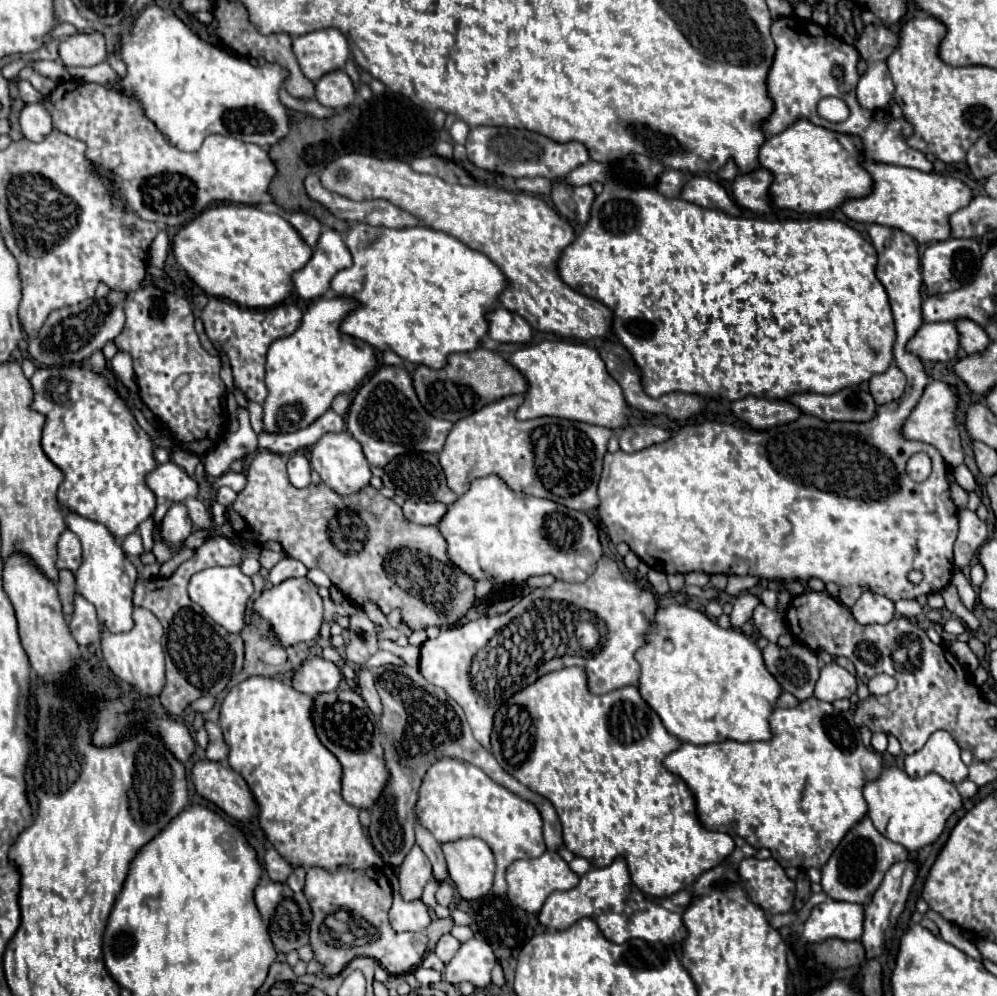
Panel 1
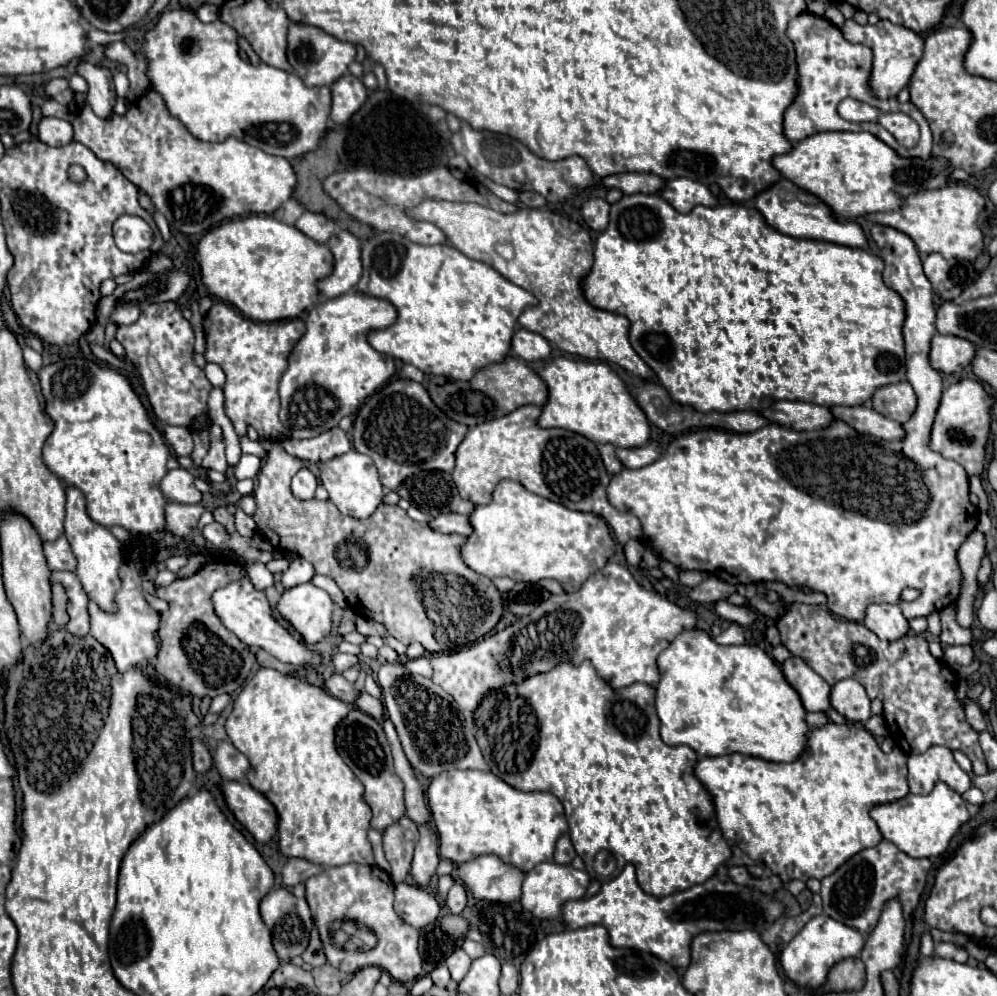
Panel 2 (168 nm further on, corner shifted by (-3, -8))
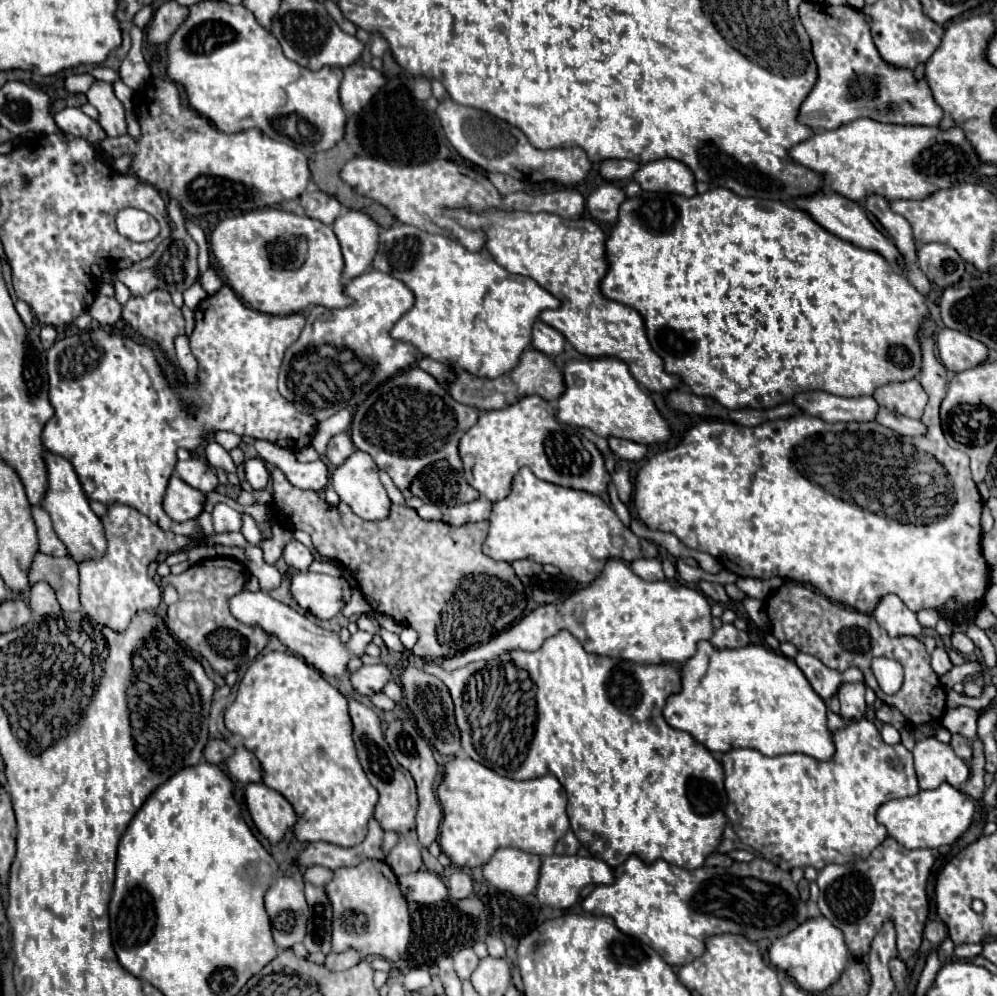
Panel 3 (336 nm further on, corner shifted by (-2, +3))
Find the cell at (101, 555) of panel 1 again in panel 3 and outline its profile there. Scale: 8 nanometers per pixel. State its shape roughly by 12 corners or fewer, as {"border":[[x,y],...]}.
{"border":[[44,453],[42,507],[74,561],[108,547],[72,463]]}

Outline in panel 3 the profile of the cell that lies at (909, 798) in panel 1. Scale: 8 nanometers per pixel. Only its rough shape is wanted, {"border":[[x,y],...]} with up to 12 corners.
{"border":[[950,783],[876,813],[906,849],[952,845],[972,799]]}

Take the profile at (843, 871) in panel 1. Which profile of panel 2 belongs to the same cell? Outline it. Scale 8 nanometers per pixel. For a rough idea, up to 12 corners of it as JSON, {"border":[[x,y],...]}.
{"border":[[893,842],[855,854],[821,880],[823,914],[871,934],[889,900],[905,920],[929,858]]}

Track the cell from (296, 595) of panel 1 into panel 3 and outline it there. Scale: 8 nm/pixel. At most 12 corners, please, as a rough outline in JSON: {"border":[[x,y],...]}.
{"border":[[306,571],[290,593],[304,611],[332,619],[344,607],[338,577]]}

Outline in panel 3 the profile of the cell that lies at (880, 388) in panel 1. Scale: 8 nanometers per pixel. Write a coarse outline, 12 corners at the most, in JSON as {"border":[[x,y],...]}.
{"border":[[916,379],[882,385],[878,405],[920,419],[928,395]]}

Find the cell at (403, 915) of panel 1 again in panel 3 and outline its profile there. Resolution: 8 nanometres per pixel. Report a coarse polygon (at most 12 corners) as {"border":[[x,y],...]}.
{"border":[[426,869],[398,877],[402,895],[420,905],[438,903],[448,889]]}

